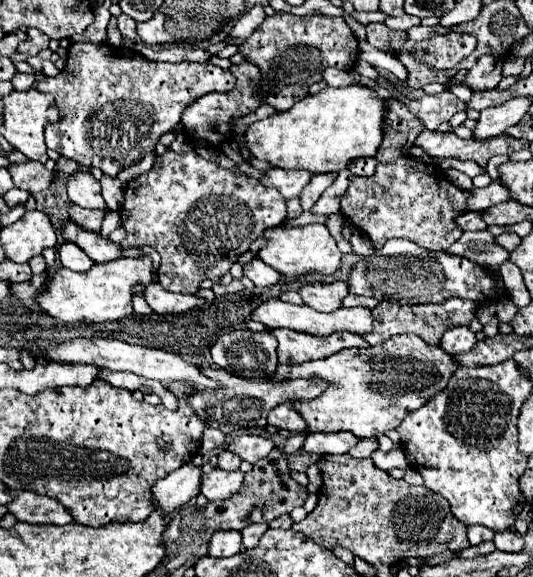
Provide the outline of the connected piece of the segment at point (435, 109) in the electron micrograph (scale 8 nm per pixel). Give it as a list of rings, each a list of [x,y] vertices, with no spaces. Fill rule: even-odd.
[[[442,91],[438,95],[422,95],[420,99],[414,99],[414,101],[408,101],[408,98],[401,94],[400,101],[405,105],[408,105],[410,109],[414,109],[424,127],[426,129],[436,129],[440,123],[446,123],[452,119],[454,113],[458,111],[466,111],[466,103],[460,101],[454,93],[450,91]]]

